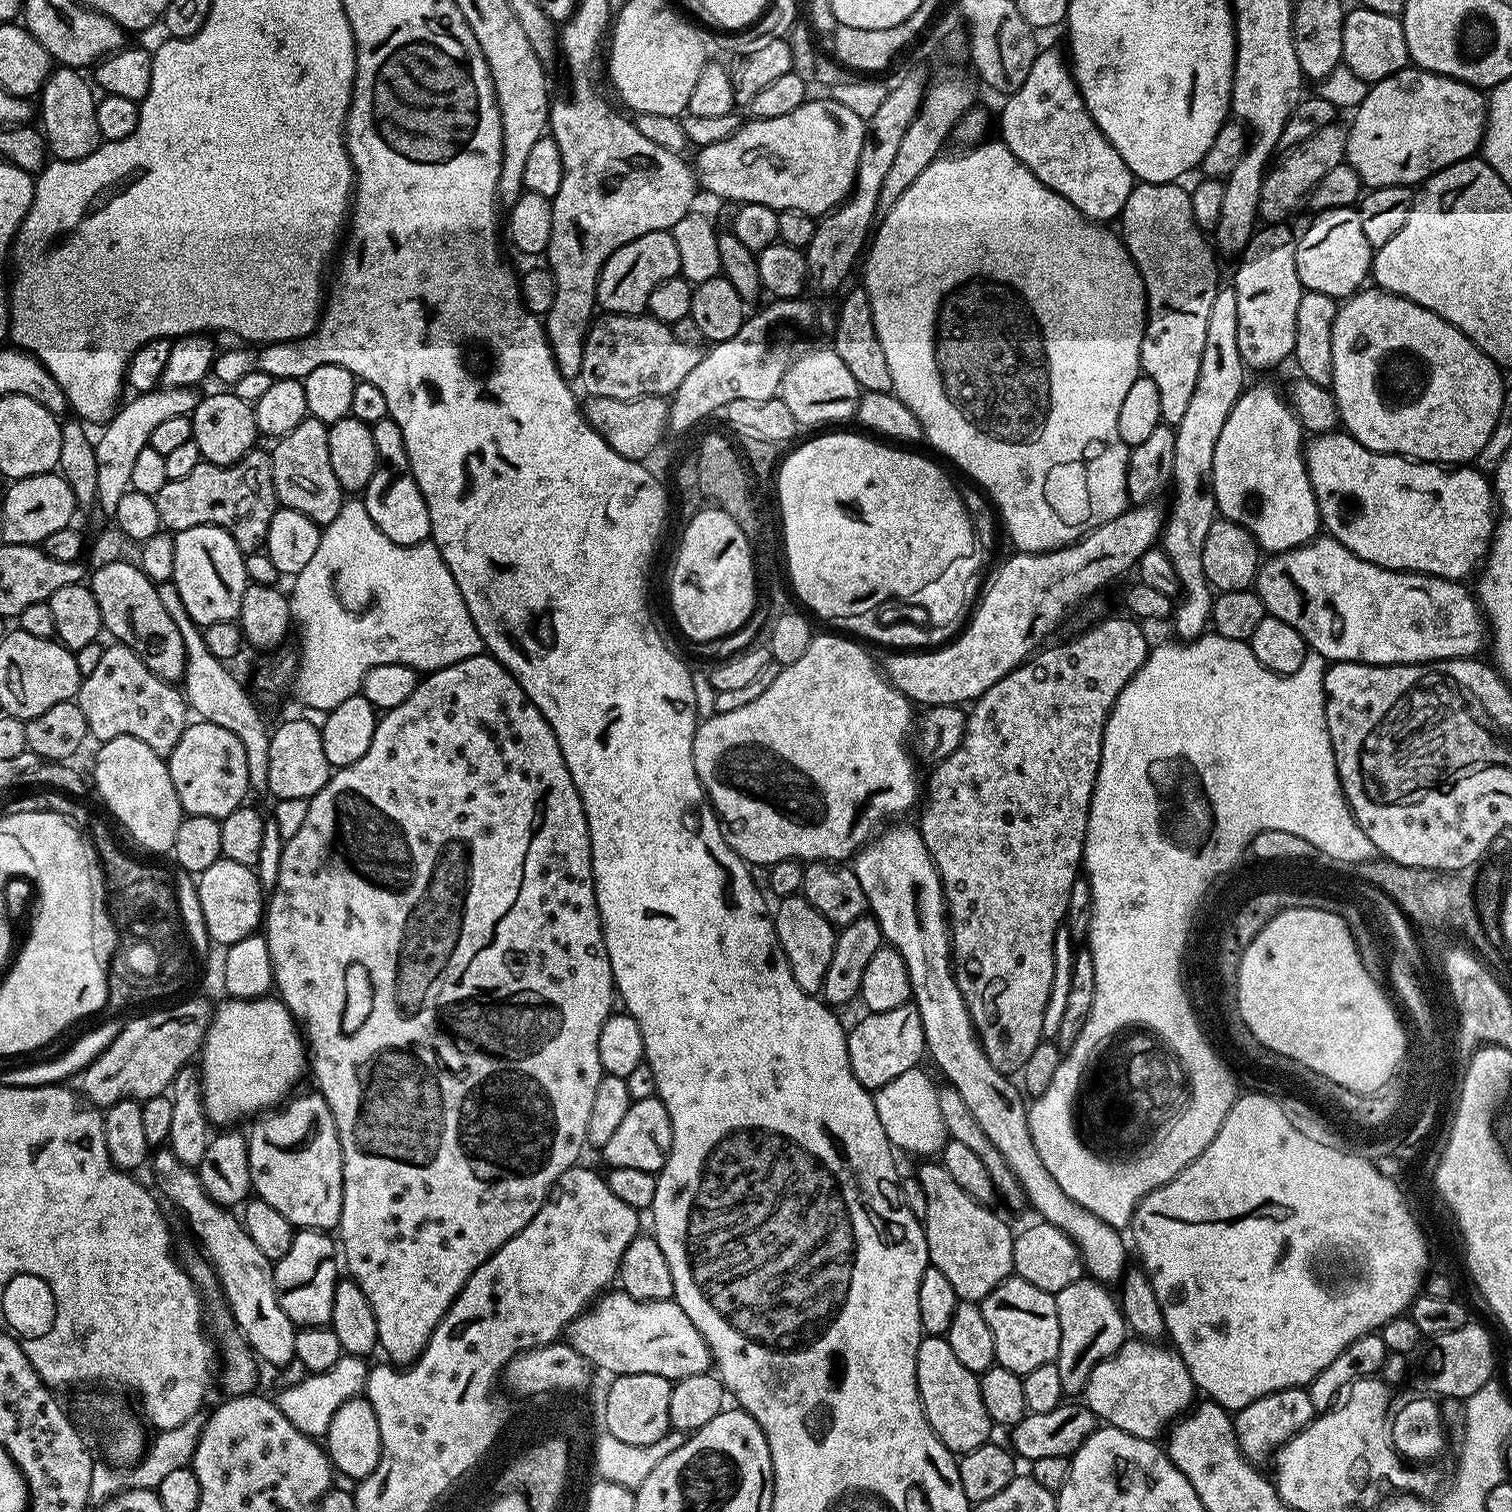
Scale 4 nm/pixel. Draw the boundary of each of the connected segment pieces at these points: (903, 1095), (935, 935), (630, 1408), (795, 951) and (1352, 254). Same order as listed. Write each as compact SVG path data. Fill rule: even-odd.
M917 1066L906 1070L906 1074L898 1074L886 1086L875 1089L874 1099L878 1110L878 1122L882 1122L882 1130L886 1130L886 1138L893 1149L913 1152L920 1158L932 1158L941 1151L946 1143L946 1131L942 1118L942 1110L938 1110L938 1088L928 1081L923 1067Z
M899 824L885 827L856 853L854 871L858 882L862 882L862 894L866 894L868 908L878 922L881 937L906 962L912 1000L922 1018L927 1055L932 1055L933 1062L945 1076L943 1079L962 1094L962 1102L966 1102L978 1126L998 1148L1019 1180L1030 1208L1032 1204L1034 1211L1044 1215L1041 1216L1043 1223L1058 1226L1076 1243L1091 1279L1119 1281L1125 1275L1124 1259L1128 1256L1120 1237L1123 1236L1121 1229L1111 1228L1102 1218L1074 1202L1074 1198L1070 1198L1054 1180L1050 1170L1046 1170L1030 1134L1029 1105L1024 1104L1021 1089L1015 1084L1016 1089L1008 1081L1011 1079L986 1058L980 1039L976 1037L970 1010L962 998L962 990L958 990L944 887L940 884L936 864L926 850L919 827L907 828Z
M626 1374L611 1381L604 1396L604 1425L606 1431L621 1442L653 1444L660 1440L670 1428L668 1406L673 1381L658 1374Z
M803 895L785 896L774 908L774 927L780 949L786 954L790 974L802 990L819 993L824 986L826 970L830 970L830 958L834 958L837 929L814 906L810 906Z
M1341 206L1339 208L1327 208L1325 212L1315 217L1316 221L1305 230L1299 233L1296 241L1296 265L1298 266L1298 278L1301 285L1307 291L1326 294L1333 298L1348 298L1361 291L1360 284L1370 276L1372 257L1374 249L1366 242L1366 234L1362 234L1362 222L1360 213L1355 207Z

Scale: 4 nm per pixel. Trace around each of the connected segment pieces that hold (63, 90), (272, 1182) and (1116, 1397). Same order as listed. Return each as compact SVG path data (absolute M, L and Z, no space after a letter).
M57 67L44 83L38 96L38 120L40 116L41 122L44 123L42 135L51 155L58 160L84 160L102 143L96 117L98 96L92 93L93 85L88 85L80 76L83 75L75 68Z
M311 1091L306 1093L305 1096L293 1095L287 1102L265 1111L259 1118L251 1121L251 1123L253 1122L252 1129L246 1132L249 1181L252 1184L252 1192L259 1199L270 1202L270 1206L274 1206L274 1210L278 1210L278 1214L282 1214L282 1218L286 1218L286 1222L290 1222L293 1229L315 1228L317 1230L332 1230L339 1225L340 1215L342 1214L342 1152L340 1150L340 1143L338 1142L338 1132L334 1126L334 1118L330 1114L330 1106L326 1106L324 1097L320 1095L319 1091Z
M1148 1338L1125 1339L1124 1345L1113 1356L1098 1362L1098 1366L1090 1370L1090 1378L1082 1393L1083 1403L1087 1404L1091 1412L1096 1415L1097 1421L1122 1430L1134 1438L1150 1441L1163 1437L1169 1425L1193 1407L1192 1395L1197 1395L1198 1392L1177 1352L1171 1347L1163 1348L1162 1345L1156 1343L1160 1342L1153 1342Z

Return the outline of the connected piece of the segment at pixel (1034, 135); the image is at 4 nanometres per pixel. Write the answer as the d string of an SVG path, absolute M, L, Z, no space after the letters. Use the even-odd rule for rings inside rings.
M1037 51L1034 66L1030 68L1030 74L1026 74L1026 82L1022 82L1022 86L1016 92L1011 93L1007 97L1008 100L1004 104L1004 113L1000 116L1000 136L999 139L1011 150L1020 160L1030 169L1039 180L1047 186L1052 192L1056 192L1063 200L1073 205L1076 211L1089 222L1108 222L1104 220L1115 221L1123 212L1126 202L1130 198L1134 187L1134 177L1131 170L1126 166L1126 162L1122 162L1122 158L1116 150L1114 150L1108 139L1101 134L1098 126L1093 122L1092 116L1084 109L1084 99L1080 97L1080 89L1076 87L1076 82L1072 78L1069 65L1056 52Z

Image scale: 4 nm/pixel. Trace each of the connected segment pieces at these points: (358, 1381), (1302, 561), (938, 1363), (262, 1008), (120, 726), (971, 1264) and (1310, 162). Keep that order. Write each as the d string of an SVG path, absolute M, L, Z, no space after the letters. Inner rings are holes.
M341 1354L326 1371L305 1375L303 1377L305 1380L282 1389L277 1396L274 1396L274 1403L278 1406L278 1410L282 1410L282 1414L286 1414L286 1422L302 1430L302 1434L313 1438L323 1437L328 1430L334 1410L351 1396L358 1396L364 1392L369 1369L369 1365L364 1363L365 1361L359 1356Z
M1317 538L1311 544L1304 544L1300 548L1292 548L1289 552L1276 554L1272 560L1259 569L1254 581L1255 591L1264 603L1265 609L1271 615L1277 616L1282 622L1294 626L1304 636L1304 643L1311 651L1323 656L1325 661L1339 662L1341 664L1431 664L1446 660L1463 660L1477 655L1480 647L1486 644L1486 620L1477 597L1472 596L1466 589L1460 588L1459 583L1450 580L1439 580L1436 576L1422 576L1415 572L1391 572L1388 568L1379 568L1365 560L1360 560L1346 546L1342 546L1331 538Z
M925 1335L921 1339L916 1351L916 1385L920 1391L920 1401L930 1426L935 1430L939 1440L953 1454L963 1454L989 1443L991 1436L988 1435L994 1431L994 1425L992 1419L986 1414L986 1406L982 1406L982 1394L977 1373L966 1370L966 1366L962 1366L962 1362L958 1362L954 1350L950 1350L944 1336Z
M228 998L225 999L225 1004L215 1005L198 1053L198 1084L202 1089L202 1111L213 1125L232 1126L236 1124L235 1120L240 1120L243 1116L251 1117L279 1105L293 1091L291 1088L295 1086L300 1071L303 1068L305 1071L306 1044L296 1018L289 1012L283 1000L270 999Z
M112 642L112 645L109 646L108 644L103 649L98 666L94 667L90 675L81 679L80 690L76 693L74 699L86 718L89 733L93 737L96 735L97 741L100 742L115 736L133 736L142 742L146 742L146 746L150 746L150 750L154 750L154 754L166 758L174 750L174 746L178 746L178 738L186 727L186 719L184 720L186 705L181 689L173 686L169 681L159 680L144 665L139 654L124 642Z
M924 1162L918 1171L918 1177L922 1182L922 1190L926 1190L926 1214L922 1218L924 1226L924 1237L928 1243L928 1258L931 1267L942 1270L946 1278L950 1281L950 1286L954 1286L957 1297L960 1300L970 1300L979 1302L990 1294L1002 1281L1013 1275L1012 1259L1014 1250L1012 1241L1014 1239L1013 1229L1008 1229L1008 1224L1000 1216L995 1216L988 1209L987 1203L975 1200L950 1174L940 1162Z
M1333 122L1329 128L1322 129L1318 134L1306 138L1306 142L1298 142L1298 146L1287 149L1280 161L1273 163L1267 169L1264 181L1260 187L1260 216L1268 222L1284 222L1288 215L1309 199L1316 185L1332 175L1335 168L1345 163L1344 143L1348 133L1339 123Z

